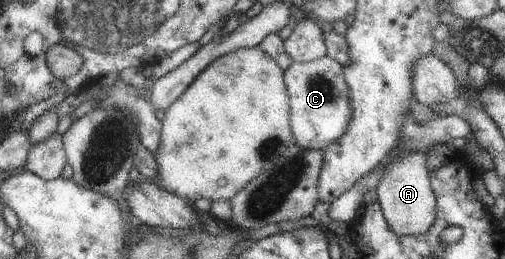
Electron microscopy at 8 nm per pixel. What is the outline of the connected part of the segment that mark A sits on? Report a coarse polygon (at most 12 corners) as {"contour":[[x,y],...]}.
{"contour":[[426,153],[397,158],[376,195],[395,236],[427,232],[437,205]]}

